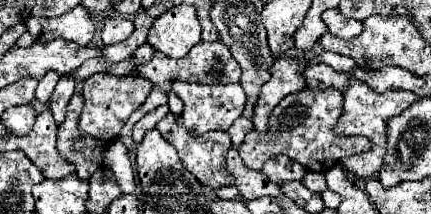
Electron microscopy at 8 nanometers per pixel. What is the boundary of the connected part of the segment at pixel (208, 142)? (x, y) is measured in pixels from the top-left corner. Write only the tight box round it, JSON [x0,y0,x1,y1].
[157,114,233,188]

